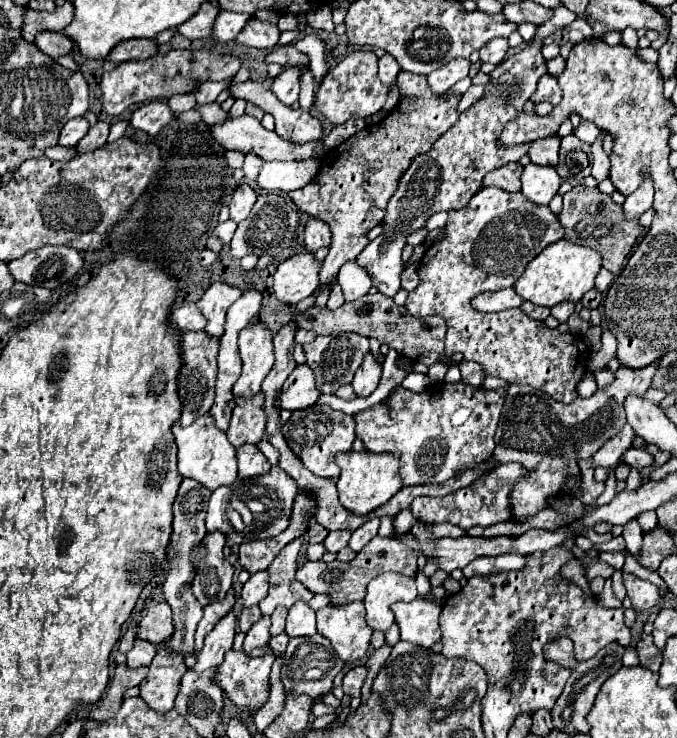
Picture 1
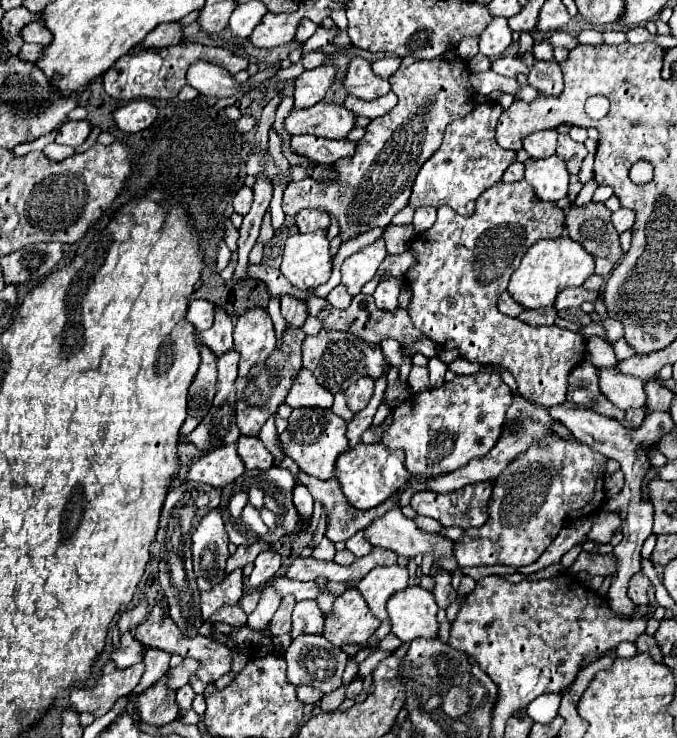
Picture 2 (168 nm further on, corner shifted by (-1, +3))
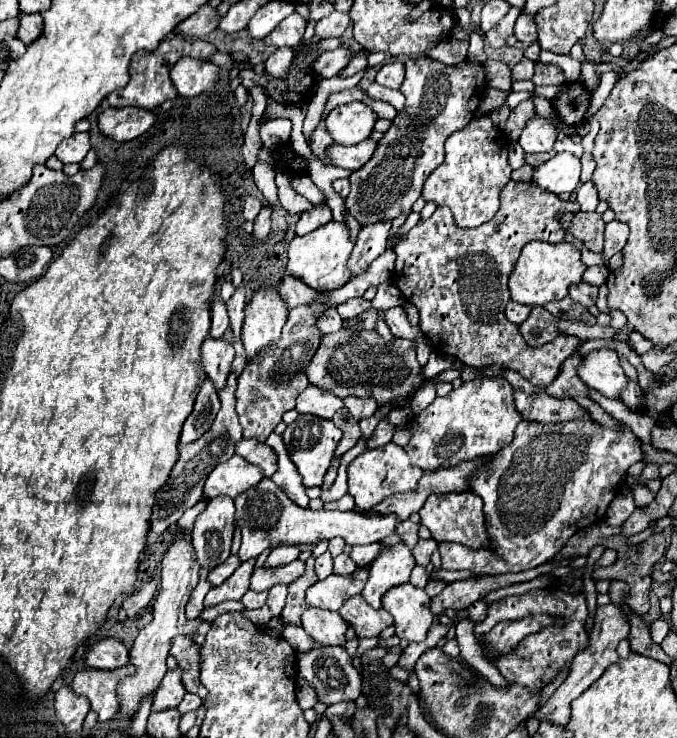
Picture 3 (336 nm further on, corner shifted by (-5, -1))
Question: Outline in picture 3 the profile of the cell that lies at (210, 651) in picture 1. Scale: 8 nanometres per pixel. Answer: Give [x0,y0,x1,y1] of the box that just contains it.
[153,669,185,711]

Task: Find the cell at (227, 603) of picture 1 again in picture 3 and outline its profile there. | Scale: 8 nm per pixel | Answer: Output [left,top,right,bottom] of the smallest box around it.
[205,559,255,607]

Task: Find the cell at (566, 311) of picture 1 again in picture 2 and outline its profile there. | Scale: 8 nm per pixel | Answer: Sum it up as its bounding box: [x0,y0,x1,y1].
[555,287,598,311]

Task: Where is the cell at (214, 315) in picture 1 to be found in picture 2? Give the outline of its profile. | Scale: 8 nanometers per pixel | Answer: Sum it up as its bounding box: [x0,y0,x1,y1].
[199,307,233,355]

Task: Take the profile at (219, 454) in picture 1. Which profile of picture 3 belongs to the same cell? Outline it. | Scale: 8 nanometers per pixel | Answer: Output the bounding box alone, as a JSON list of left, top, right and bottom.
[205,455,263,499]

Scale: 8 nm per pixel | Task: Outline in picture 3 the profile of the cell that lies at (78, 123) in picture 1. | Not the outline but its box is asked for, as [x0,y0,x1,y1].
[55,133,91,163]

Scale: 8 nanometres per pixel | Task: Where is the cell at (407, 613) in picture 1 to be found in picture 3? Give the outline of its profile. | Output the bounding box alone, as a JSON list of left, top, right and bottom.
[381,583,433,641]

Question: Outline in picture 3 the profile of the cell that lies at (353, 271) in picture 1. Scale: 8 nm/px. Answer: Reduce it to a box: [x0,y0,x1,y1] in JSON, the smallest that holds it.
[347,221,391,275]

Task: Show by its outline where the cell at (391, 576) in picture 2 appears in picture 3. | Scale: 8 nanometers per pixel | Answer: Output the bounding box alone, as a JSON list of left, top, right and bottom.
[363,543,415,609]

